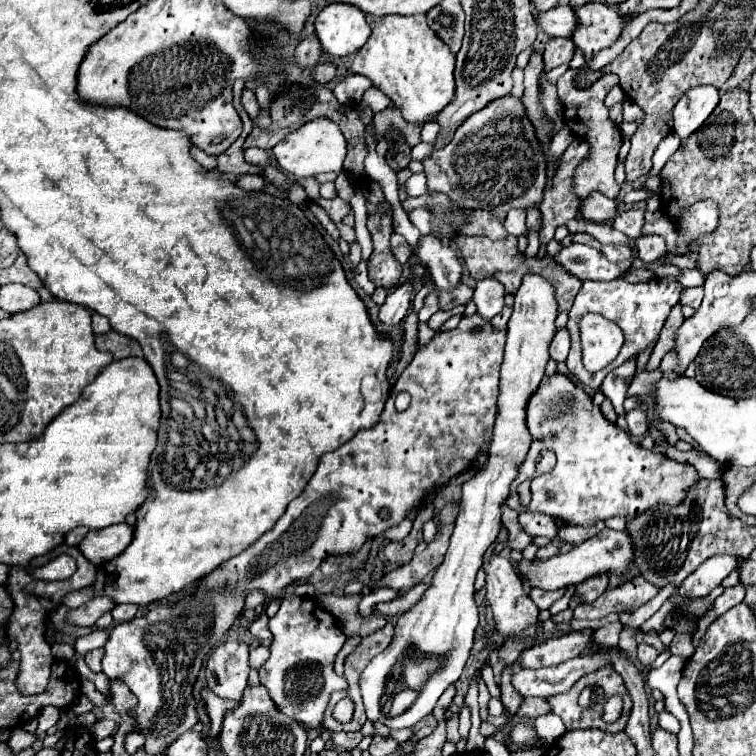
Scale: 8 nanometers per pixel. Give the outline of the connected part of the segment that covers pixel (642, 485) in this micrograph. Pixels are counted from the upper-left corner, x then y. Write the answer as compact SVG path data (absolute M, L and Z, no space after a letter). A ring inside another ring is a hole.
M563 374L551 378L545 376L541 380L537 394L529 400L527 426L533 434L533 446L521 464L521 474L513 482L515 490L511 490L507 502L507 506L517 512L537 510L567 524L591 526L597 520L607 520L611 516L633 518L661 502L677 504L685 498L685 490L699 480L693 466L677 464L667 456L637 446L625 430L605 420L599 406L591 402L581 386L577 388ZM553 432L557 436L551 436ZM545 448L551 448L557 454L557 464L549 474L537 476L535 460ZM525 480L531 482L529 506L523 506L517 494L519 484Z

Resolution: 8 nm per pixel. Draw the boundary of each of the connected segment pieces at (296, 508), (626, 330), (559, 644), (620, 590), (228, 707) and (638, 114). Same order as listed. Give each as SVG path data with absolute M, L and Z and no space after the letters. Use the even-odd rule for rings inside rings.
M473 314L463 318L451 332L437 334L427 346L419 346L413 362L405 368L397 384L391 388L389 400L375 426L361 430L353 440L341 448L327 452L317 466L317 472L289 506L277 524L253 542L245 552L221 564L205 576L205 586L237 586L245 594L263 590L267 596L279 596L285 586L295 580L309 578L329 554L353 554L365 544L365 538L383 534L385 528L401 522L413 506L421 506L425 496L439 490L451 478L467 470L479 456L483 440L491 436L493 418L497 416L497 386L499 366L503 360L505 332L491 328L489 320ZM481 328L481 334L473 336L471 330ZM399 392L411 394L411 404L405 412L397 412L393 402ZM387 508L389 516L381 518L381 510Z
M651 278L643 284L631 284L627 280L613 280L613 282L597 282L597 280L583 280L583 286L575 298L575 304L569 312L569 322L567 322L567 330L571 334L571 352L569 352L569 358L567 358L567 368L569 372L581 382L585 384L587 388L593 388L597 390L603 382L603 378L617 366L621 366L625 360L629 360L631 356L639 354L647 344L651 344L653 340L657 340L671 308L675 304L679 304L679 294L681 294L683 286L671 278ZM587 312L597 312L597 314L603 314L605 318L609 318L611 322L615 322L623 334L625 334L625 344L619 352L619 356L609 364L605 366L603 370L591 374L585 370L581 358L581 342L579 342L579 320L583 314Z
M581 630L567 634L563 638L547 640L539 646L533 646L521 654L521 668L545 668L545 666L557 666L565 660L571 660L581 654L581 650L587 648L589 636L593 630Z
M635 576L627 580L625 584L605 590L595 602L591 604L579 604L573 610L573 618L577 620L599 620L605 618L611 612L623 612L627 608L639 608L645 602L649 602L653 596L657 596L657 586L645 582L645 578Z
M207 688L203 690L203 698L205 698L205 704L207 704L209 718L211 718L211 740L215 740L215 736L221 730L221 722L223 722L225 714L231 712L231 710L235 710L239 704L233 702L233 700L223 700L217 694L209 692Z
M625 102L625 106L623 106L623 120L635 120L635 122L641 122L643 120L643 112L641 112L641 108L637 106L637 104L633 104L633 102Z

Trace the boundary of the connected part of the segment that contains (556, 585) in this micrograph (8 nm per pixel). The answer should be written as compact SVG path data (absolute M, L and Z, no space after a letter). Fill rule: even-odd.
M603 528L599 534L585 540L583 544L571 548L565 554L555 554L547 560L537 560L537 558L535 560L519 560L517 572L523 576L523 580L531 588L559 590L569 584L581 584L585 578L591 578L601 572L623 572L631 562L633 562L633 550L631 550L629 536L625 532L615 532L615 530Z

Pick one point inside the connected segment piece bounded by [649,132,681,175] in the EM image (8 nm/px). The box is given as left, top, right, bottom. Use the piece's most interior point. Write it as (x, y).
(667, 147)

